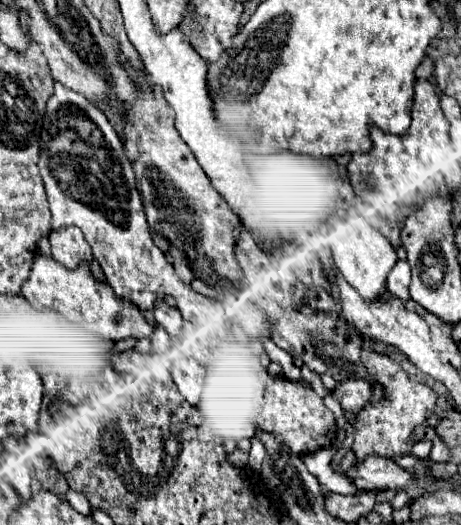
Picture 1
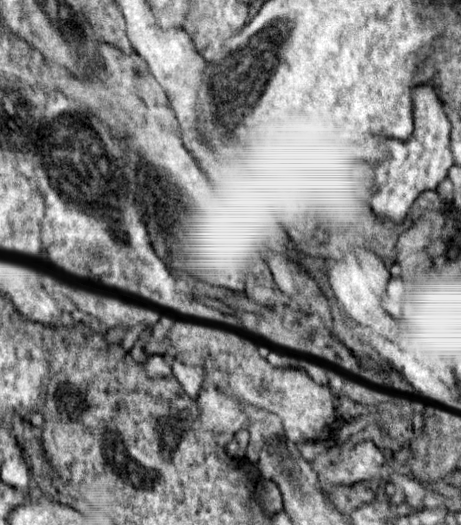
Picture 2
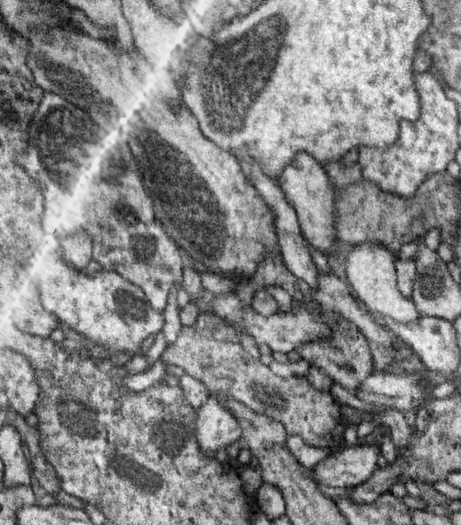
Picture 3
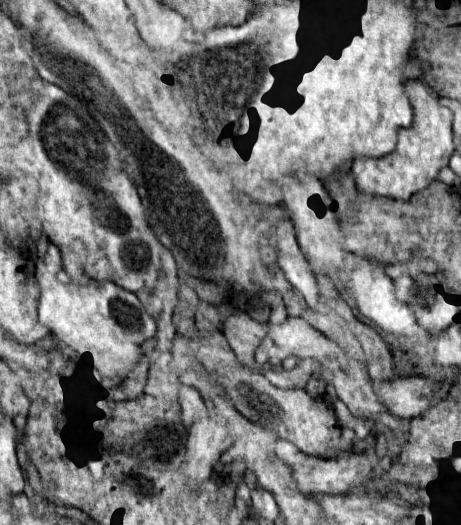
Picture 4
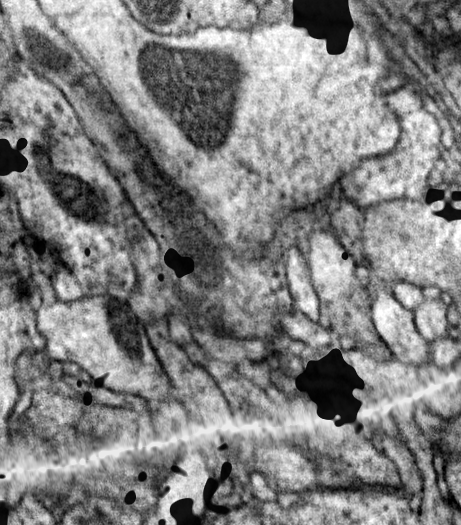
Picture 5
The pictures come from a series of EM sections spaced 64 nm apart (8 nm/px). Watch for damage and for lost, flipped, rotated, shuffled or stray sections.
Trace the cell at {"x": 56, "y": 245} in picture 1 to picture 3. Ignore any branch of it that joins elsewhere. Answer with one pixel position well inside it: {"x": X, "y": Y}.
{"x": 79, "y": 250}

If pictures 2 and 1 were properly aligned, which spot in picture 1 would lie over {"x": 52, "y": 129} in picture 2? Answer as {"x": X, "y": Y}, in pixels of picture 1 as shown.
{"x": 50, "y": 120}

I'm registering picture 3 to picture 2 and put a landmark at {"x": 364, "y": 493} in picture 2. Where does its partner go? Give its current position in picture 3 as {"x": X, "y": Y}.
{"x": 368, "y": 496}

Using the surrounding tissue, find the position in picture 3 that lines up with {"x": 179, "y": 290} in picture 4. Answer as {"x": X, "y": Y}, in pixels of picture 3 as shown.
{"x": 185, "y": 283}

